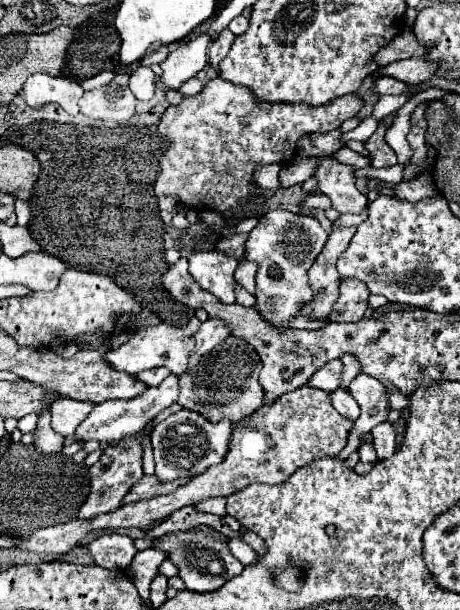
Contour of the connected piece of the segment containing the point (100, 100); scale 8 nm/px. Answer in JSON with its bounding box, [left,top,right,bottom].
[80,83,136,123]

